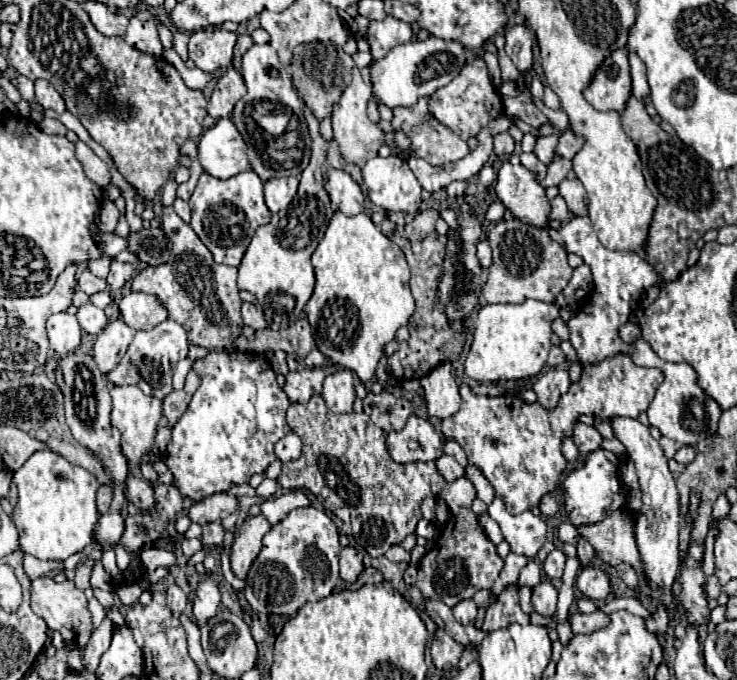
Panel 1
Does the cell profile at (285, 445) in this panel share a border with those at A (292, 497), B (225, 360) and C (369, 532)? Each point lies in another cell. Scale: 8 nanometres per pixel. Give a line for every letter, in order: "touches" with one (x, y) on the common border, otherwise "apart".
A: apart
B: touches (276, 442)
C: touches (301, 449)

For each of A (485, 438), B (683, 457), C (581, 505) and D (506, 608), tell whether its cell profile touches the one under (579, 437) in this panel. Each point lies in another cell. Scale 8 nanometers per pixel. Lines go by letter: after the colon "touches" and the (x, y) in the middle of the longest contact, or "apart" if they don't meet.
A: touches (573, 429)
B: apart
C: touches (594, 450)
D: apart

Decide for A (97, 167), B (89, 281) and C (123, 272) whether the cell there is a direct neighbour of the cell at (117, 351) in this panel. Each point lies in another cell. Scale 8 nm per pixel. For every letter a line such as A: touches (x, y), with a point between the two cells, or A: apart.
A: apart
B: apart
C: apart

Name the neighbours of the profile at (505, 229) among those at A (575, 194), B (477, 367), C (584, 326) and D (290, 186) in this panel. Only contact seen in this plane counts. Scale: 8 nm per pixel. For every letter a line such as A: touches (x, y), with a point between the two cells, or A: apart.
A: apart
B: touches (520, 302)
C: touches (557, 242)
D: apart

